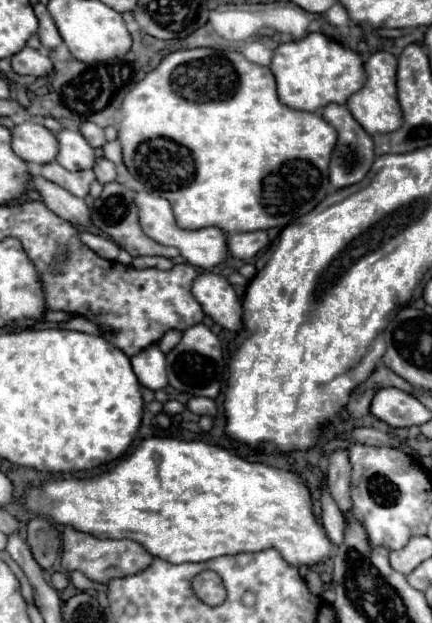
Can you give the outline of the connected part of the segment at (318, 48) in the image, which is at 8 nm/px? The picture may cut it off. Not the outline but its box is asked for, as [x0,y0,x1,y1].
[271,33,363,111]

